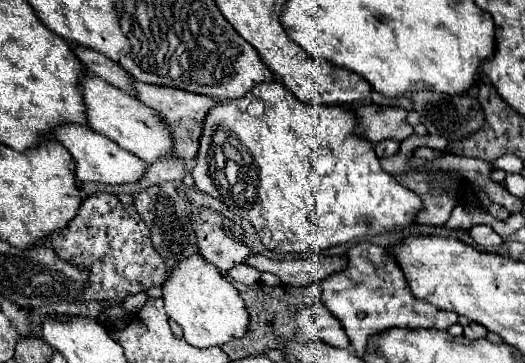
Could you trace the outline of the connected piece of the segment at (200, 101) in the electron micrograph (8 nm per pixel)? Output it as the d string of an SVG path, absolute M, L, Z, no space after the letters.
M134 82L134 88L138 92L138 98L144 104L154 108L162 116L162 120L168 120L168 124L172 124L172 130L176 132L176 152L174 152L174 156L176 158L196 158L202 128L204 128L204 118L206 118L210 108L218 106L218 100L202 96L202 94L184 92L184 90L178 90L178 88L154 86L154 84L144 84L144 82Z

